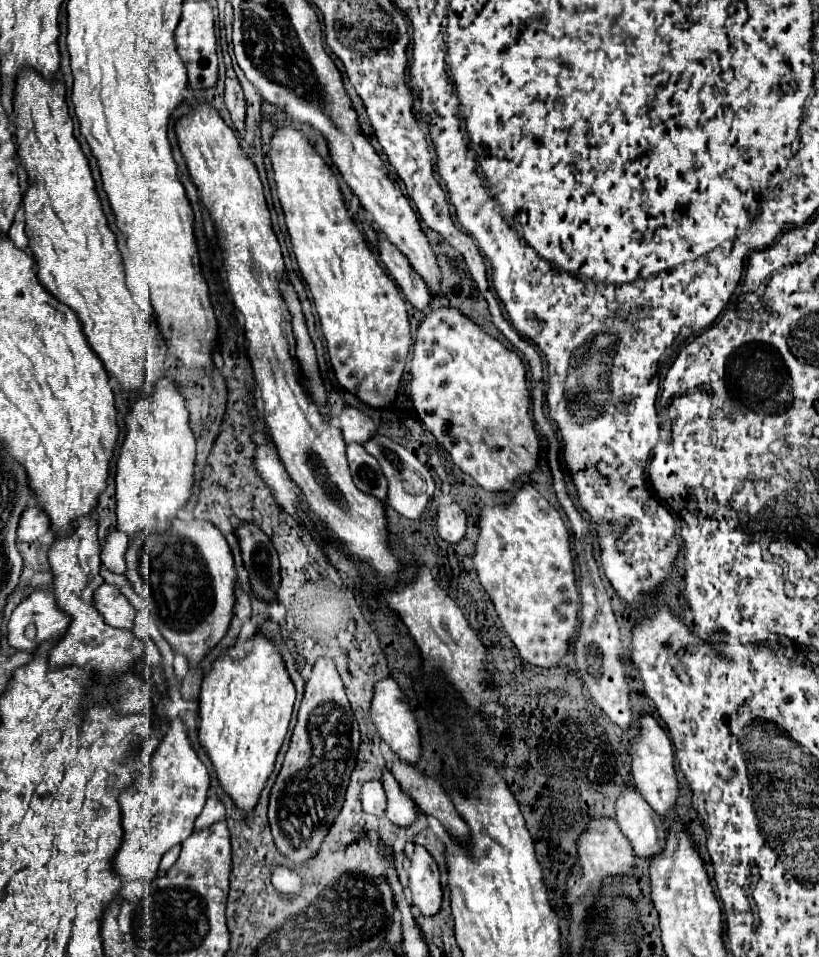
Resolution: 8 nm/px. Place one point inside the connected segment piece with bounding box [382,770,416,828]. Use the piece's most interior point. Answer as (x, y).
(401, 811)

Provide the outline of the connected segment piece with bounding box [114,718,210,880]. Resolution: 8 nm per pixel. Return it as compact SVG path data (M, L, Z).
M172 718L170 728L150 760L150 774L142 774L122 796L124 842L114 856L114 870L122 880L154 880L164 852L182 844L194 832L194 820L202 812L210 788L206 766L196 756L182 732L182 720Z

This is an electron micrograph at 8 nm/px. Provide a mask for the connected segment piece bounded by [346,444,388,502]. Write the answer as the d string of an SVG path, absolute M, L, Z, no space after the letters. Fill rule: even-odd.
M348 444L346 456L348 456L350 472L358 490L378 498L380 502L386 502L388 482L382 474L382 468L378 466L378 460L372 458L360 444Z

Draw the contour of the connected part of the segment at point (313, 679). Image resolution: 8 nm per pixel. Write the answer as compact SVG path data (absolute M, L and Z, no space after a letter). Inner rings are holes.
M318 658L306 682L298 720L282 770L270 790L268 820L278 850L296 864L320 848L334 816L340 812L350 774L356 766L360 734L332 658Z

